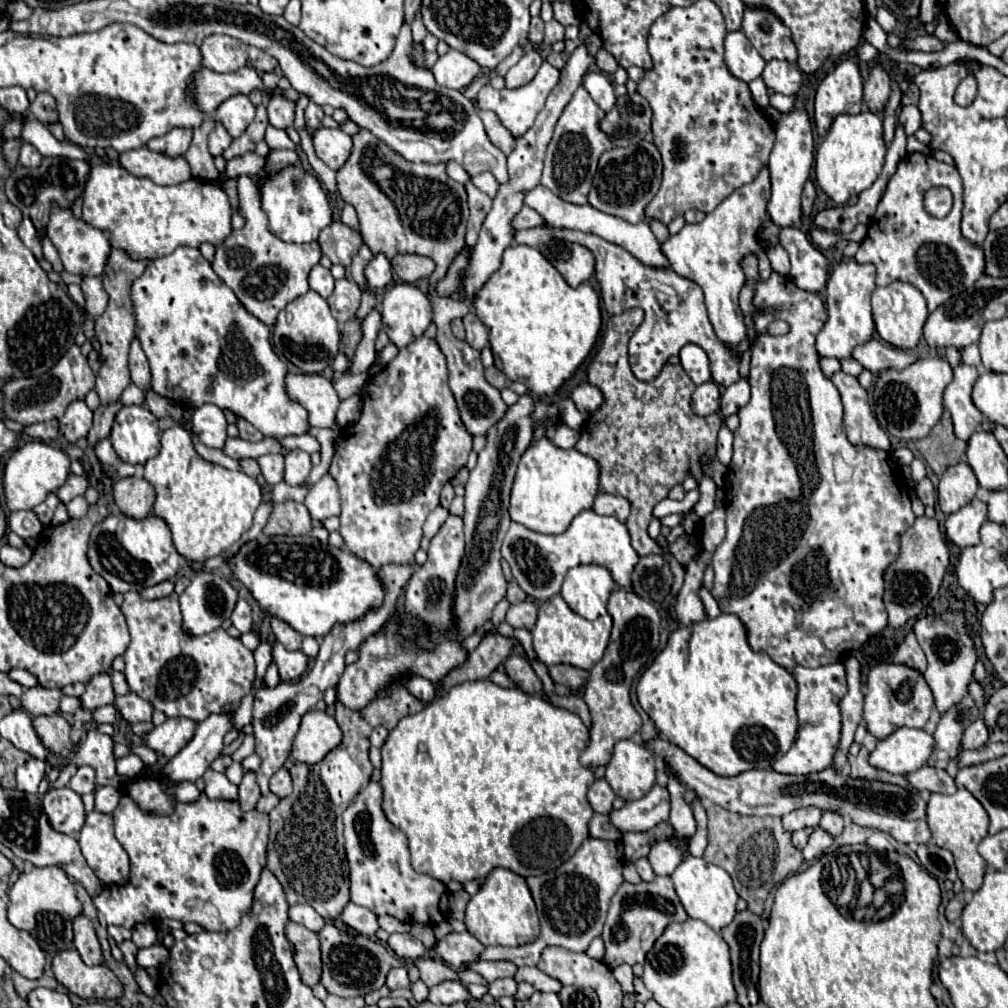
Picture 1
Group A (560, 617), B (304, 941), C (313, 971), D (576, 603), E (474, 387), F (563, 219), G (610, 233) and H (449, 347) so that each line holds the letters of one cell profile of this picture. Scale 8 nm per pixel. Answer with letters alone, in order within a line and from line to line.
A
B C
D
E H
F G

